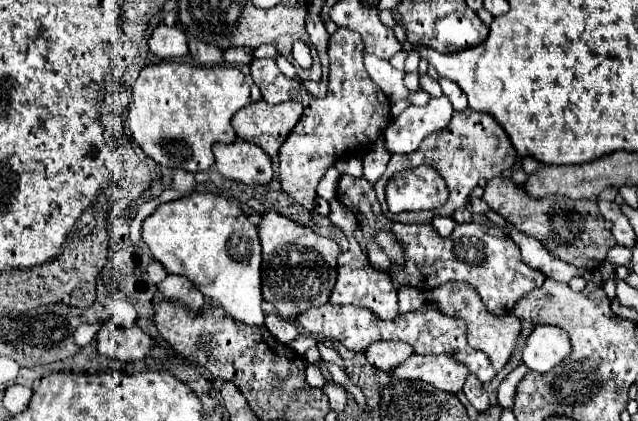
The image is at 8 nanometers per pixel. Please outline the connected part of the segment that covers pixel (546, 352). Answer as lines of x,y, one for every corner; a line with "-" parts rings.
539,325
529,335
523,347
523,363
537,373
549,373
571,355
567,331
551,325

